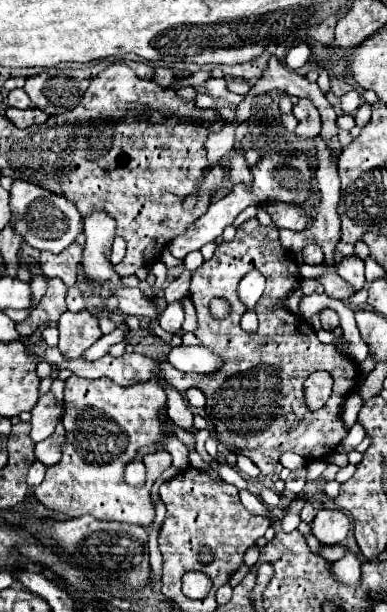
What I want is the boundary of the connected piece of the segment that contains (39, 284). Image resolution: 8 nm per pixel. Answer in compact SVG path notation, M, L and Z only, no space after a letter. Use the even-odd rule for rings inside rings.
M33 269L31 273L33 273L31 291L33 291L33 297L35 297L35 303L33 303L33 307L35 307L39 303L39 299L41 299L41 295L45 293L45 279L43 279L43 275L41 275L39 269Z

